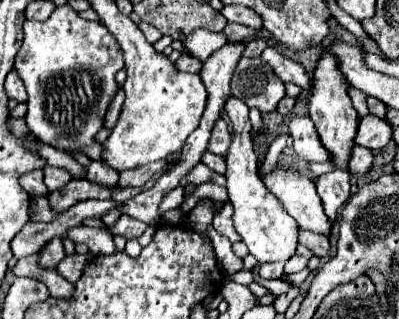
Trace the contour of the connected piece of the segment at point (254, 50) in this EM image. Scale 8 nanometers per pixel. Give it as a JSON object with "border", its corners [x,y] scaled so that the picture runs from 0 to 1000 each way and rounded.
{"border":[[[647,116],[647,122],[632,122],[627,135],[617,135],[617,154],[612,154],[612,179],[652,179],[657,160],[672,147],[672,129]]]}

